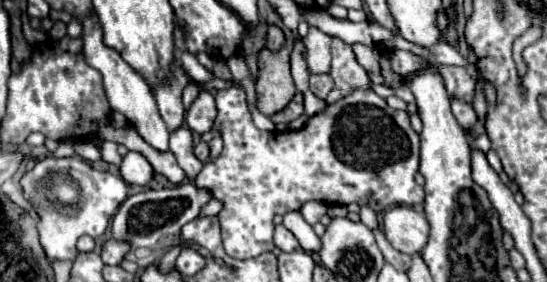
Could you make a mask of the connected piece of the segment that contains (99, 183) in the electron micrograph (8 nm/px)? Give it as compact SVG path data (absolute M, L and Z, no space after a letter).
M56 158L40 160L30 172L26 172L22 176L22 182L20 182L22 188L24 188L26 200L34 206L34 210L38 214L36 228L38 228L38 234L40 234L40 244L42 244L42 248L46 252L46 258L50 262L56 262L56 260L74 262L76 256L78 256L76 240L84 234L88 234L92 238L104 236L110 218L120 208L120 204L128 198L128 188L126 188L126 182L122 180L122 176L116 176L116 174L110 174L110 172L98 172L98 170L90 168L86 162L76 160L76 158L68 158L64 164L68 166L66 176L72 178L70 184L74 188L78 188L78 198L76 198L74 204L50 202L50 194L46 194L46 192L42 194L36 188L36 184L44 186L46 178L52 182L58 176L58 160Z

